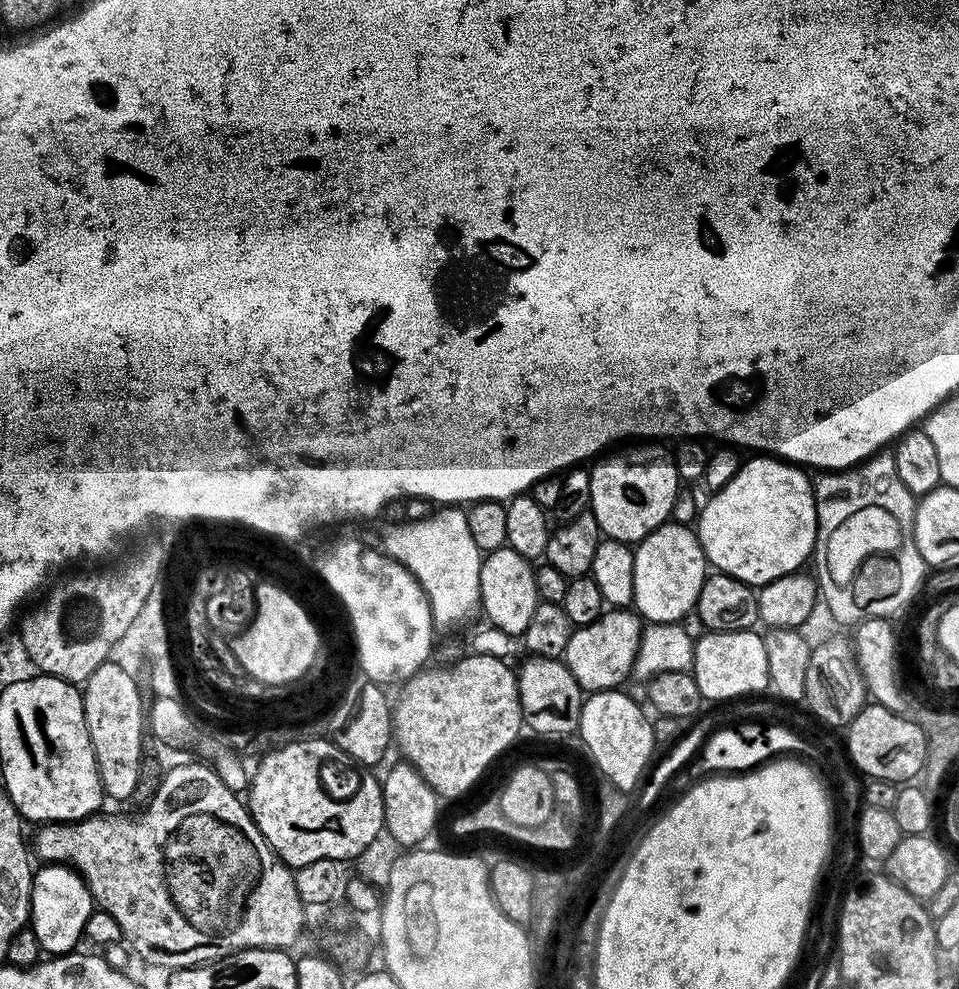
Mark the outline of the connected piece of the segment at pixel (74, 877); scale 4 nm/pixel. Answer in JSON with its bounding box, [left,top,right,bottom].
[30,864,94,956]

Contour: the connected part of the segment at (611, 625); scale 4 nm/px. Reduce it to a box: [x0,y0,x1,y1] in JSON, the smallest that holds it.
[562,610,642,693]

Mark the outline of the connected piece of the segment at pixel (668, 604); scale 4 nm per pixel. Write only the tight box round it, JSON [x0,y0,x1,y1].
[634,522,706,624]

